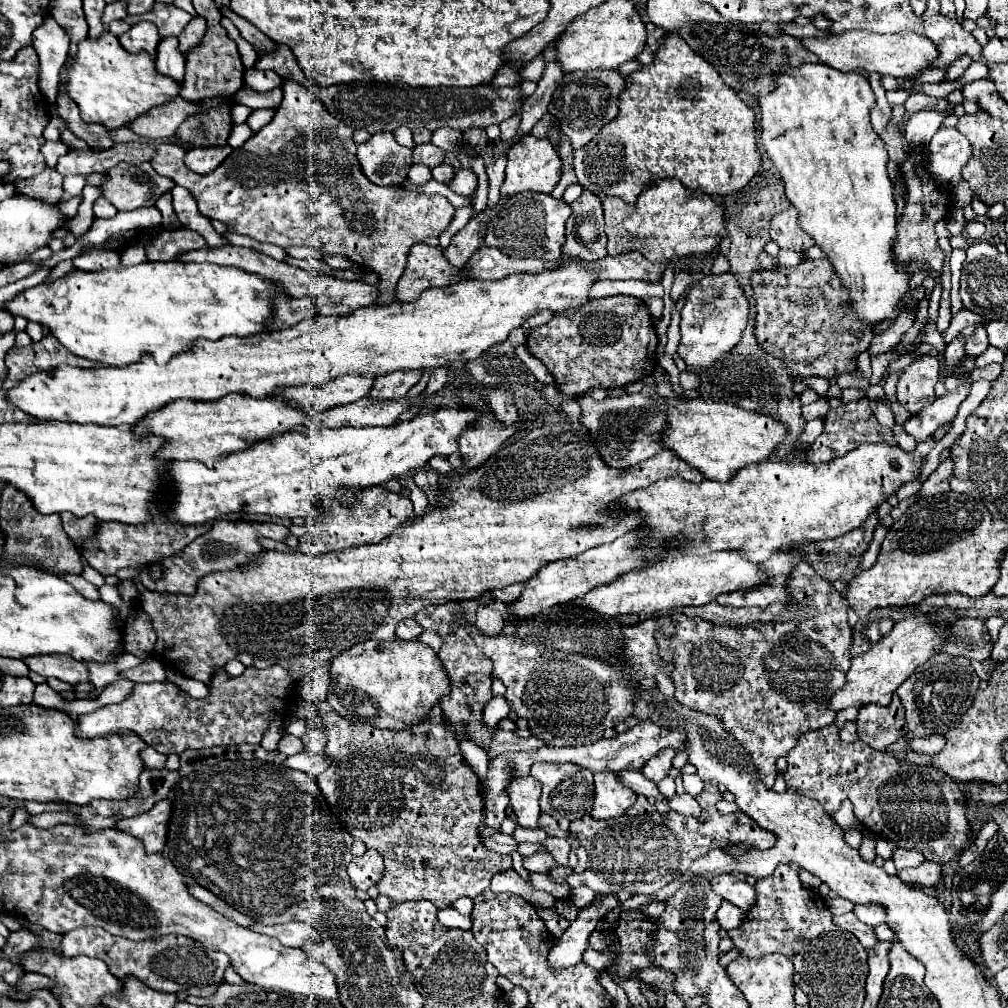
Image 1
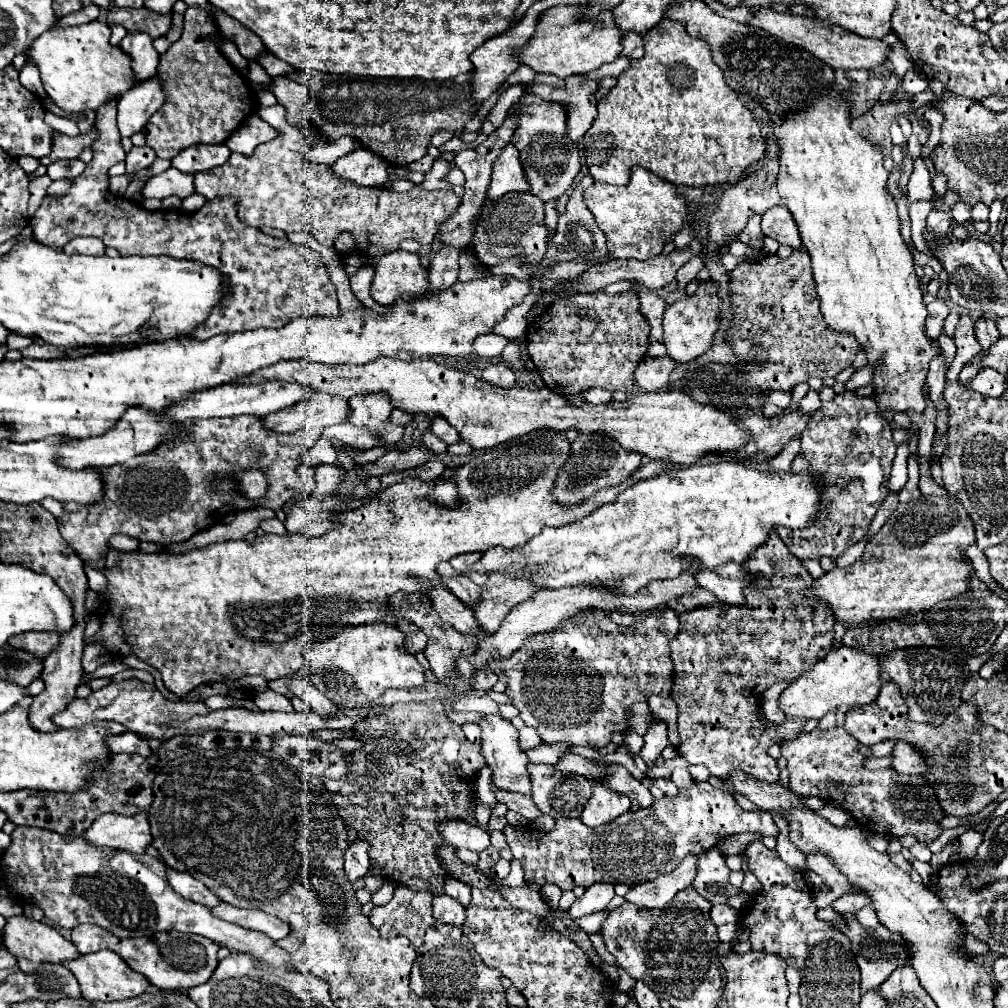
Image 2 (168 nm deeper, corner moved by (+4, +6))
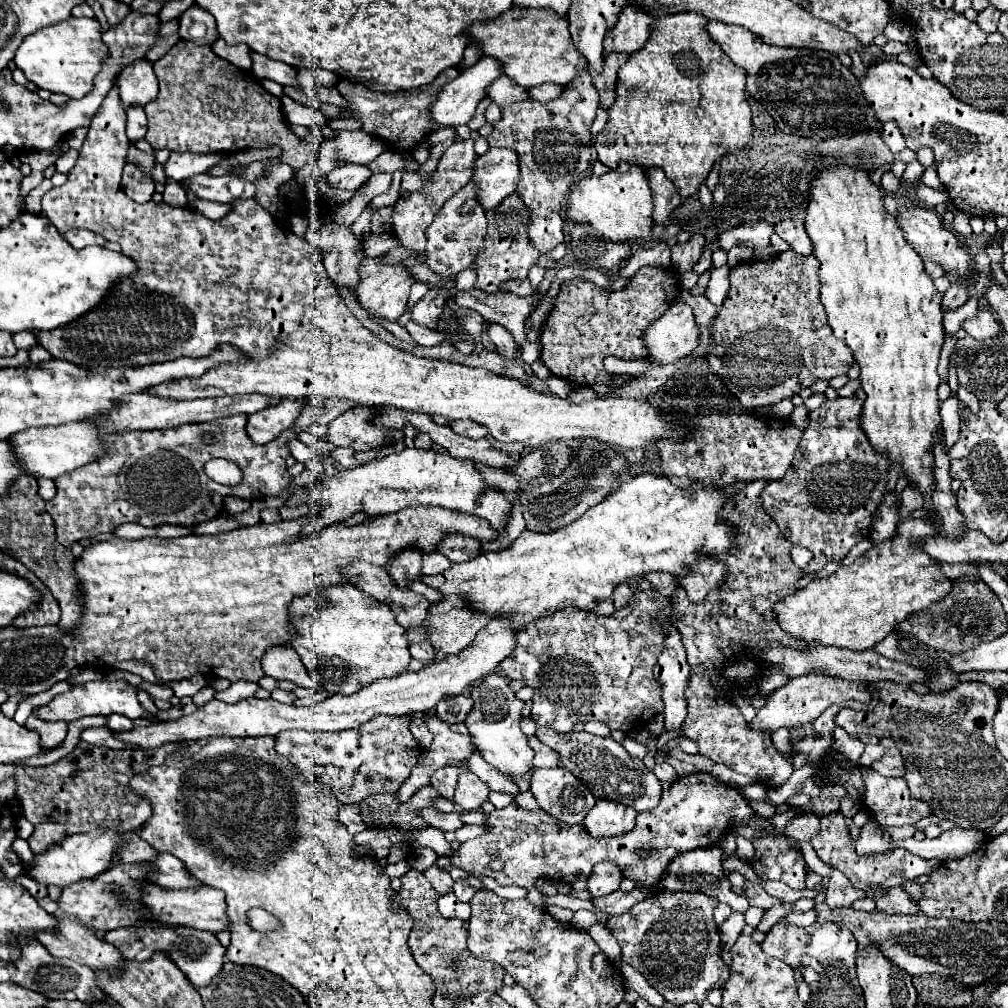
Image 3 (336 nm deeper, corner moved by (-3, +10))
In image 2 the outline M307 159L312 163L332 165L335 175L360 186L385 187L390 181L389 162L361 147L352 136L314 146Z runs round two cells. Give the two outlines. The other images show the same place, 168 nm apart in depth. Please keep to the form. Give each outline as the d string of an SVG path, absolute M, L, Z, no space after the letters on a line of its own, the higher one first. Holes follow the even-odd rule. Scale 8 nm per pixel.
M342 136L334 142L314 146L307 154L307 159L312 163L333 165L338 158L354 151L359 146L352 136Z
M361 146L338 158L332 171L360 186L385 187L390 181L389 162Z

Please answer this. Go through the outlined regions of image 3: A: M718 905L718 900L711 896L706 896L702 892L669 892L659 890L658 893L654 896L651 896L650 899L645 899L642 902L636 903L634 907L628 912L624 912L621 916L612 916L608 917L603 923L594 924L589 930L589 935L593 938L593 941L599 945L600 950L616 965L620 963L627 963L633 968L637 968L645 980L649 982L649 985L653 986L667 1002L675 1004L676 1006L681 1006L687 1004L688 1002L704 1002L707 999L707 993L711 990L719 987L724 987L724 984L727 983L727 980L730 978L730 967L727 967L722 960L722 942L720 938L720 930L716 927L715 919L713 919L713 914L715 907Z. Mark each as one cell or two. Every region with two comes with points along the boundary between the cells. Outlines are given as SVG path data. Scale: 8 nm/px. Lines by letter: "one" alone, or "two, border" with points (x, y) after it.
A: two, border (605, 922), (606, 927), (618, 943), (620, 960), (622, 962)

